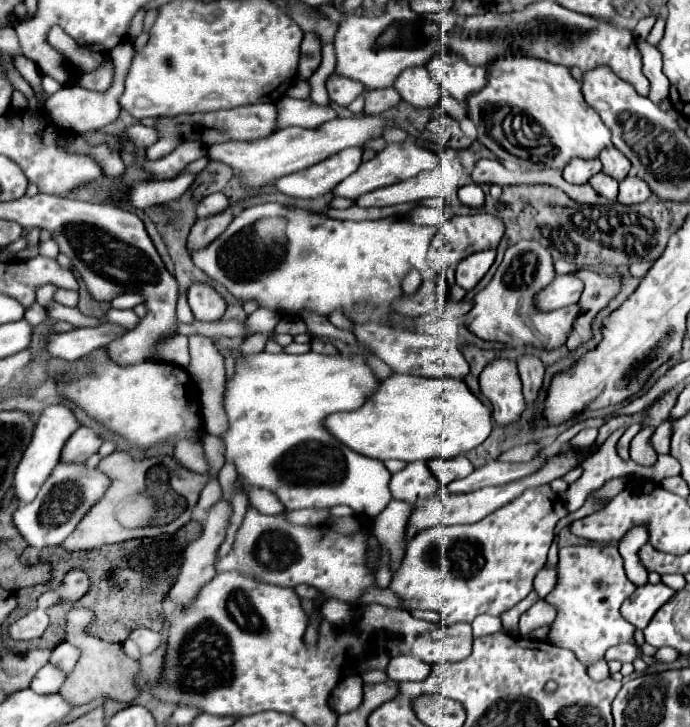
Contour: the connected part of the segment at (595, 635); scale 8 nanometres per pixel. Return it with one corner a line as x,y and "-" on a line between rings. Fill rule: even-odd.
618,545
562,547
556,567
556,585
546,595
546,601
558,609
548,641
574,651
584,665
602,659
604,653
618,643
632,643
638,647
638,653
642,653
640,645
634,641
636,627
624,621
620,613
622,603
634,589
636,585
624,573

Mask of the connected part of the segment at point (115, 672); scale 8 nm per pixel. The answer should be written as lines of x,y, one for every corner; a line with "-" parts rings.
72,609
68,613
68,641
80,649
80,659
72,671
72,677
64,681
60,687
60,695
72,705
82,705
92,701
98,695
104,695
108,699
118,701
132,701
138,695
138,687
134,683
134,677
138,673
138,661
124,655
122,645
118,643
106,643
102,639
96,639
92,635
86,635
82,629
92,621
92,613
86,609

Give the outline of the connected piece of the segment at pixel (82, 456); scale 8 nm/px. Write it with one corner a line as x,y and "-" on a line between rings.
80,427
66,441
60,453
60,463
84,463
90,455
98,451
100,445
102,445
102,439
92,429

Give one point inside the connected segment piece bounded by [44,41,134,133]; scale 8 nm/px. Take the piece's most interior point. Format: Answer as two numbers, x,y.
75,108

